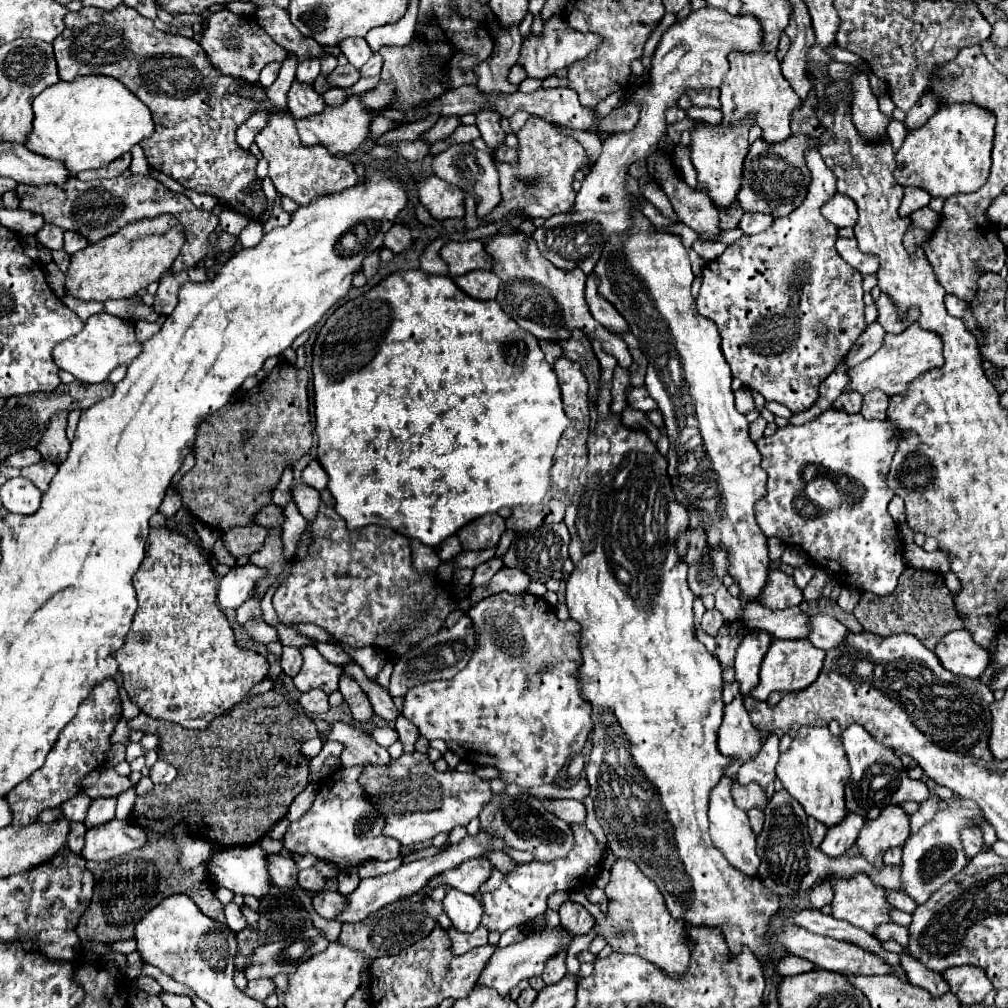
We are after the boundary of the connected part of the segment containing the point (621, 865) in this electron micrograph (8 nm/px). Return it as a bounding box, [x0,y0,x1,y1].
[570,858,689,978]

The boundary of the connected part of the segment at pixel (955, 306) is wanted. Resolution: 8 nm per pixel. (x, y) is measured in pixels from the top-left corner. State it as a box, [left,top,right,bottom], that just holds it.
[945,296,967,318]

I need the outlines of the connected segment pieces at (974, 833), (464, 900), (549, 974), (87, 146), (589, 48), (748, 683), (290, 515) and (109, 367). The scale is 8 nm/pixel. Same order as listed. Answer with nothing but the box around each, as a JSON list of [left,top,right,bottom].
[[961,830,989,858],[443,890,483,932],[541,954,565,984],[25,76,155,176],[517,16,603,80],[735,630,771,694],[281,502,307,560],[53,312,141,384]]

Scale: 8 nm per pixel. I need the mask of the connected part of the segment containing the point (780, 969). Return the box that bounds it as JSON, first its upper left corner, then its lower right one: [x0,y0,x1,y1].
[775,956,813,976]

